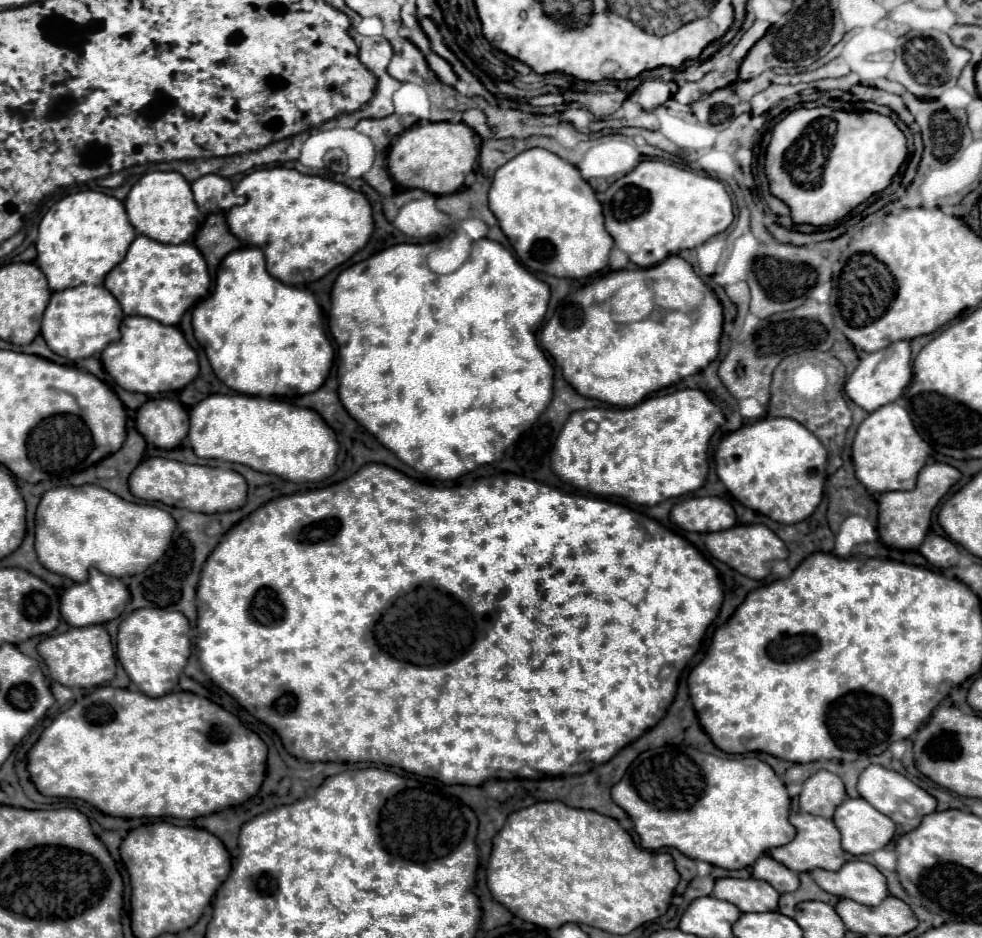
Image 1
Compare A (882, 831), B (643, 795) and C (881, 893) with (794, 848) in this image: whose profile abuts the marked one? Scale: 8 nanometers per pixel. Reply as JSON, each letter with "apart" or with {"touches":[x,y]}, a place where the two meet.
{"A":{"touches":[840,836]},"B":{"touches":[791,839]},"C":{"touches":[831,870]}}

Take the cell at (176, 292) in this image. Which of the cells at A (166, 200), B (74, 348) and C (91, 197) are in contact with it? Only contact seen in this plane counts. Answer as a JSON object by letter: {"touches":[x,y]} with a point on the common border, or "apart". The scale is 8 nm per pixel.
{"A":{"touches":[163,242]},"B":{"touches":[115,298]},"C":{"touches":[121,261]}}

